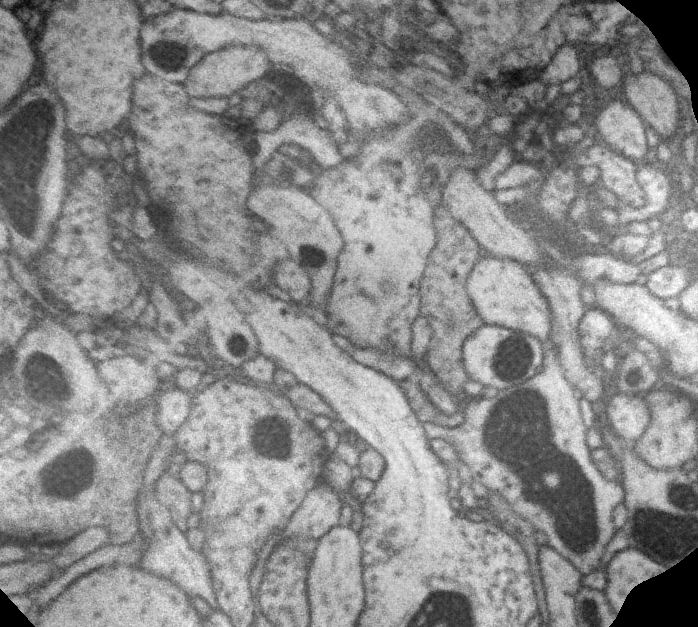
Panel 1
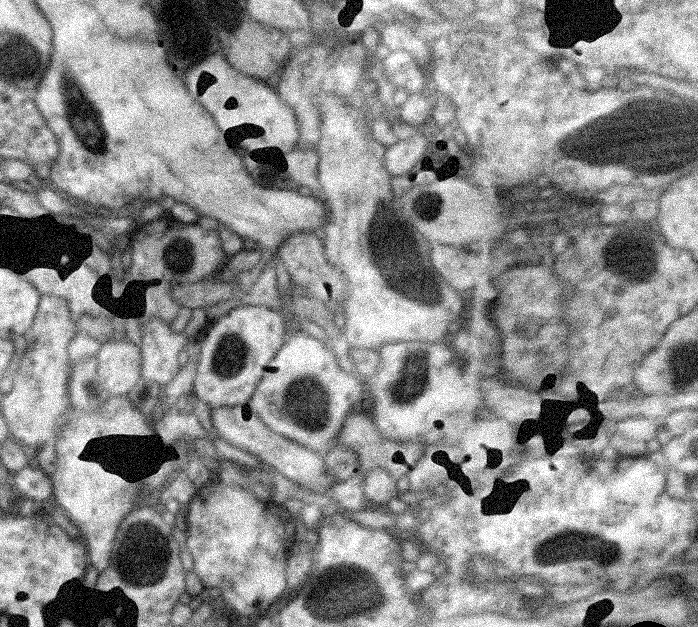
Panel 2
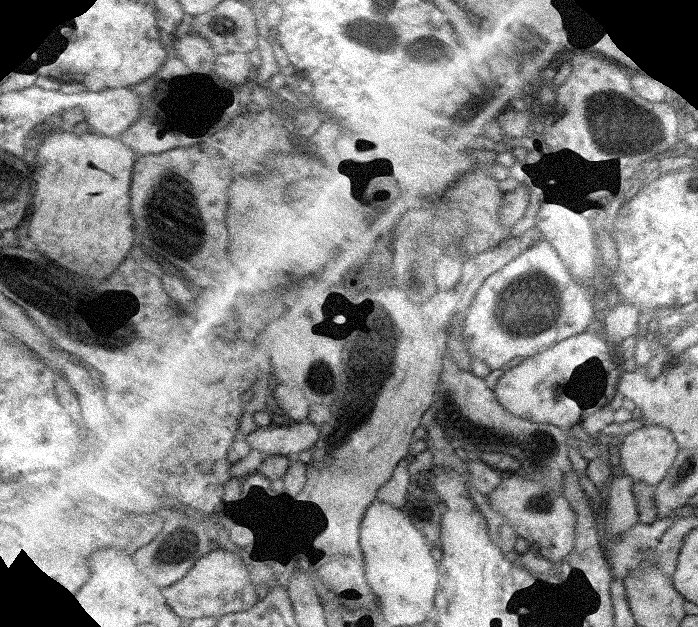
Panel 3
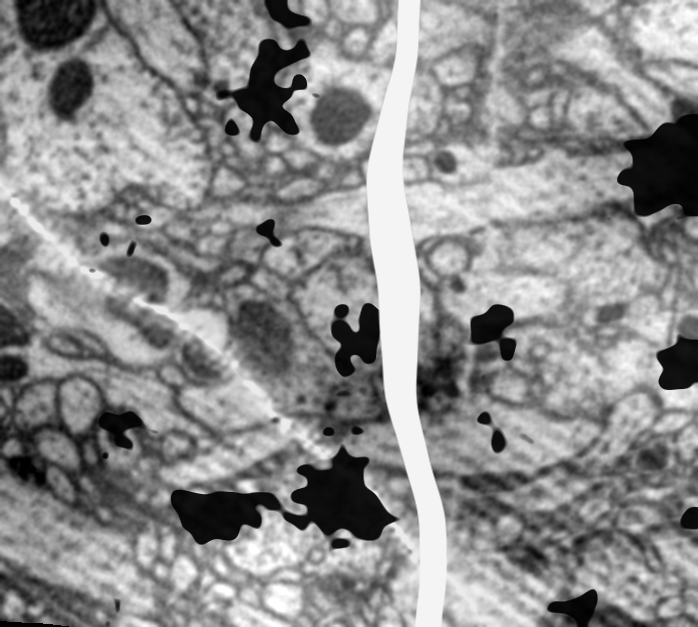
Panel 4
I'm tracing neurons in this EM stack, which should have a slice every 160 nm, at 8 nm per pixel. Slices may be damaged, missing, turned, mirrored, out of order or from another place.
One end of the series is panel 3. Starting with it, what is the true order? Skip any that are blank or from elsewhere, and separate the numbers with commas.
3, 2, 1, 4

